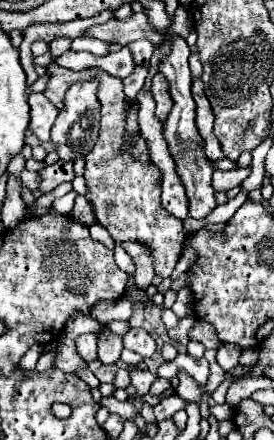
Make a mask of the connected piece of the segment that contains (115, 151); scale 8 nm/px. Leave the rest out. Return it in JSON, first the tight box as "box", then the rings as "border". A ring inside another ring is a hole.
{"box":[44,66,186,278],"border":[[[54,66],[48,68],[50,80],[44,90],[46,98],[58,108],[64,108],[64,94],[66,90],[76,82],[96,80],[98,82],[98,102],[100,102],[100,138],[94,146],[94,150],[86,156],[86,194],[84,198],[90,202],[94,210],[94,218],[98,224],[102,224],[110,236],[116,242],[134,240],[144,244],[150,250],[150,256],[154,260],[154,272],[160,278],[170,278],[180,252],[186,242],[184,226],[180,218],[174,218],[162,210],[162,198],[154,196],[154,164],[148,156],[148,146],[144,138],[138,134],[130,140],[130,146],[124,148],[126,138],[126,116],[134,102],[130,102],[122,90],[122,80],[110,76],[102,68],[86,68],[80,72]],[[126,192],[126,196],[124,196]]]}

